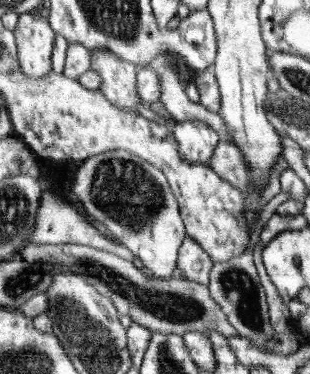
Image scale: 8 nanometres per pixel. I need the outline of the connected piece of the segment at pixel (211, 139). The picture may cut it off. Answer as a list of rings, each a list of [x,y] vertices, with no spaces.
[[[200,120],[175,121],[172,130],[179,142],[178,150],[182,158],[188,163],[202,163],[209,167],[220,141],[219,132]]]

